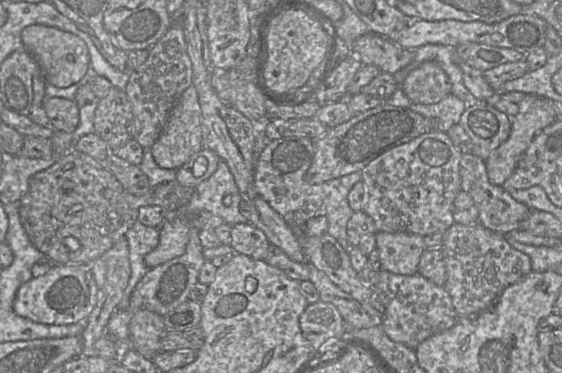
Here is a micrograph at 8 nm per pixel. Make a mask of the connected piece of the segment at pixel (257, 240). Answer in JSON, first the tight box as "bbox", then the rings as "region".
{"bbox":[230,222,270,260],"region":[[[249,222],[232,226],[230,245],[236,253],[264,260],[270,243],[265,233]]]}

